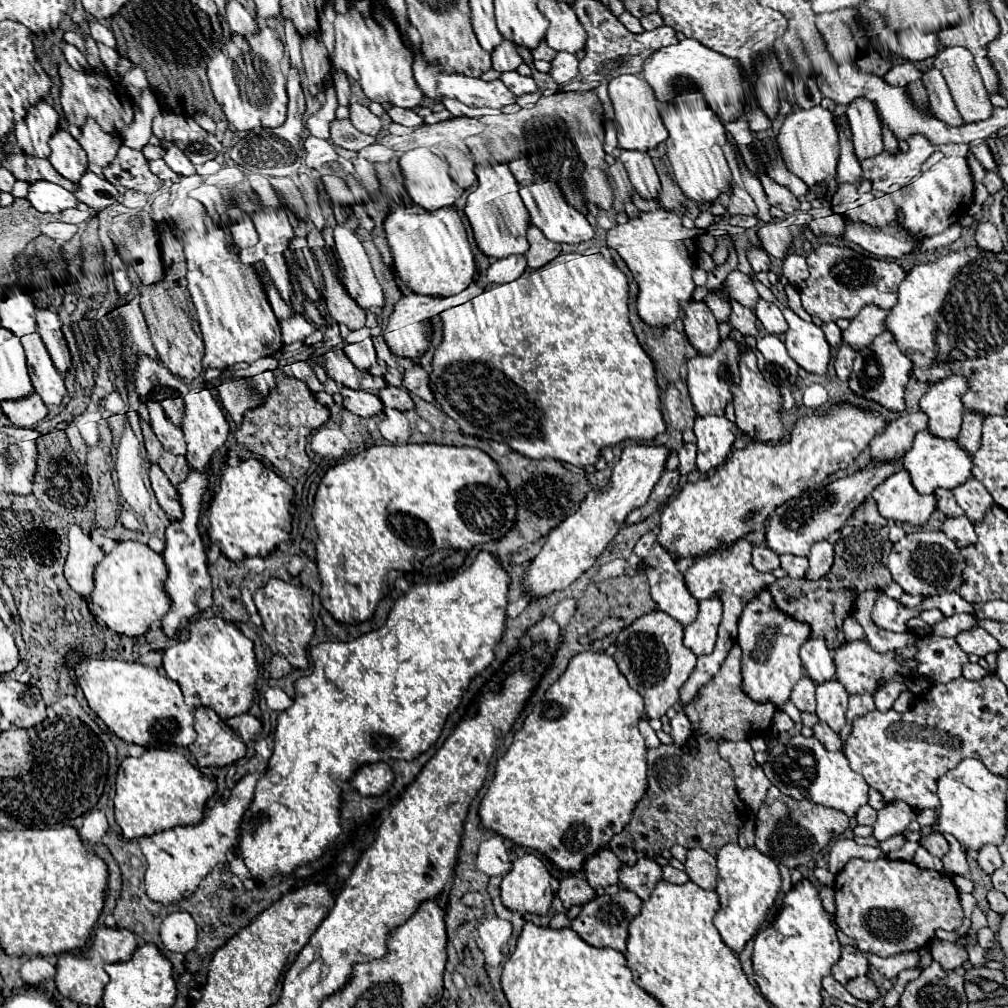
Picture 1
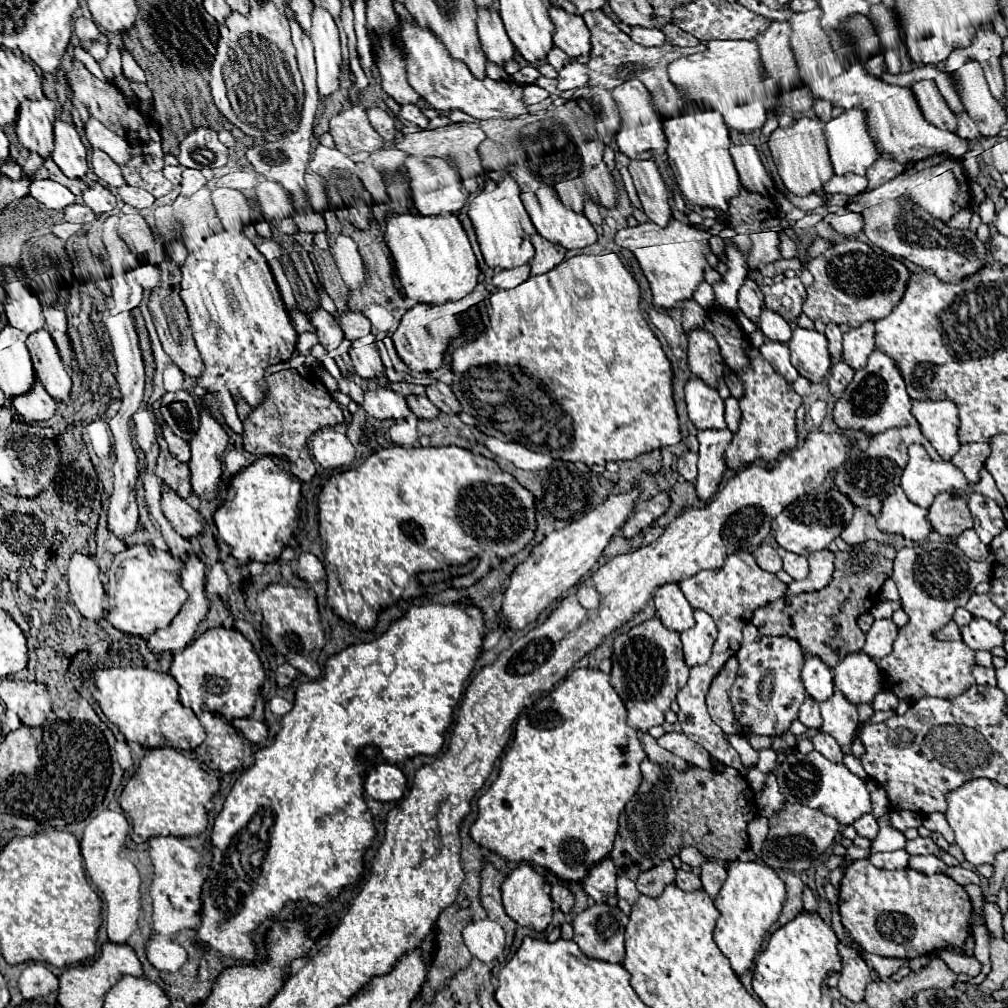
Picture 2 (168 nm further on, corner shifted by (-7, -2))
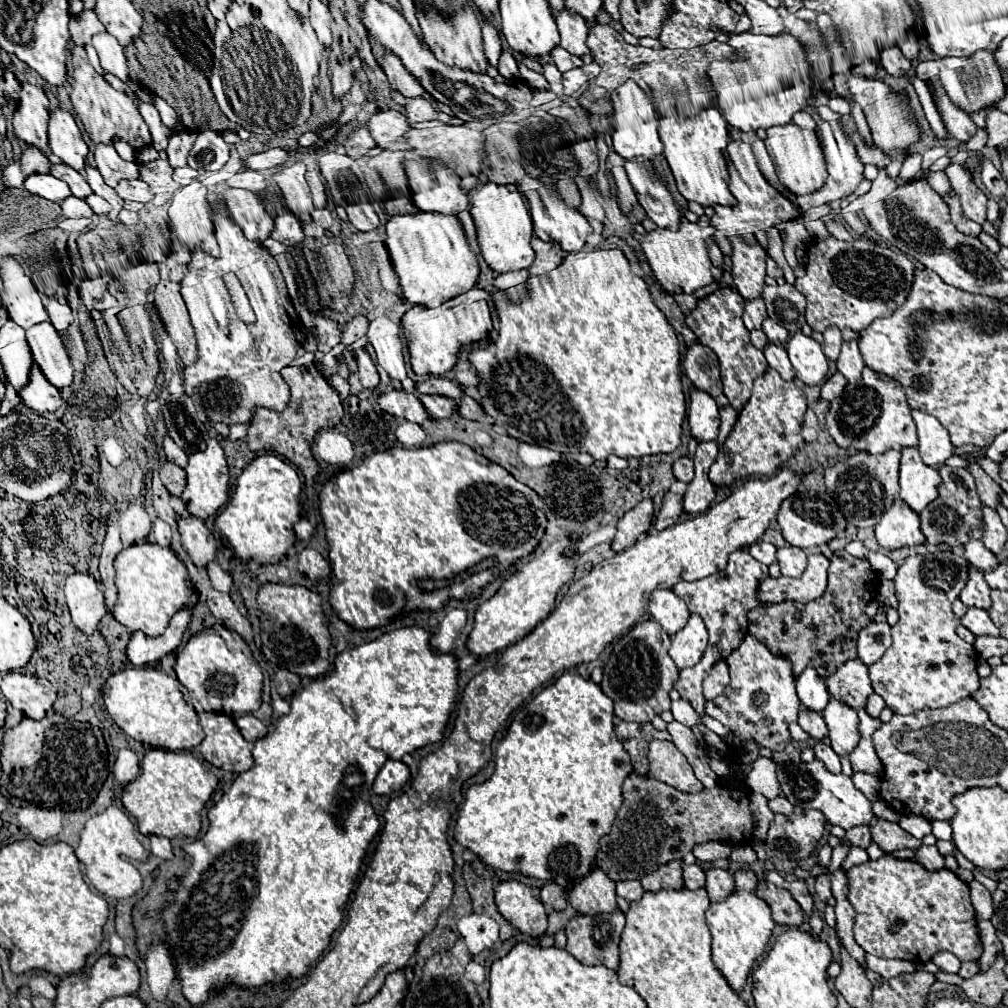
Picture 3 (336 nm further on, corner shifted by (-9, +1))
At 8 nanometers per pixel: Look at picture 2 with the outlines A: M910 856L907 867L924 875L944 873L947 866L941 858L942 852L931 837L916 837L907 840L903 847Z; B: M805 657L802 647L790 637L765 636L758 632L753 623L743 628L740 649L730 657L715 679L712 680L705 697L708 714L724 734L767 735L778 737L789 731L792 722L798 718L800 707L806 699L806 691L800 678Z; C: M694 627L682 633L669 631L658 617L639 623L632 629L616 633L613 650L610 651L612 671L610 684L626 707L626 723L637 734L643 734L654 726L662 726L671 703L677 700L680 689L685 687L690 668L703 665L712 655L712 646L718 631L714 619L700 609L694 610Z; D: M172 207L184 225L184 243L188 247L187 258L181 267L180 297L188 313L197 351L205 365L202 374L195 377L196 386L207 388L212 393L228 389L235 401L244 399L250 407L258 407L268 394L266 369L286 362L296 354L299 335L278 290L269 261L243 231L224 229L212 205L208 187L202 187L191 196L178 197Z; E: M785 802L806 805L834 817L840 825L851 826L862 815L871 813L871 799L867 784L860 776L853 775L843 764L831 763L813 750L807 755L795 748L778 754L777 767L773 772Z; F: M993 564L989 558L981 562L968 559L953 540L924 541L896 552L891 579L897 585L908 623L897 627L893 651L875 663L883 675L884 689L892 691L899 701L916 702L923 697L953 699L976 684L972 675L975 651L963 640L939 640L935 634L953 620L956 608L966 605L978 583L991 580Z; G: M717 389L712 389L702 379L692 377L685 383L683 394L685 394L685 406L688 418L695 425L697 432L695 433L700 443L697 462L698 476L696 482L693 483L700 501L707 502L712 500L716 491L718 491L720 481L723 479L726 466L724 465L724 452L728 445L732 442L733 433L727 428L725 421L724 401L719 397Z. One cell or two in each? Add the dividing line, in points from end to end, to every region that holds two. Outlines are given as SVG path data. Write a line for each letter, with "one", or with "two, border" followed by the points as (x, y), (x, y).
A: two, border (911, 856), (913, 854), (931, 853), (940, 857)
B: two, border (734, 656), (737, 663), (737, 671), (729, 690), (729, 699), (734, 722), (741, 733)
C: two, border (679, 634), (683, 660), (690, 667)
D: one
E: one
F: one
G: two, border (727, 428), (712, 429), (697, 430)

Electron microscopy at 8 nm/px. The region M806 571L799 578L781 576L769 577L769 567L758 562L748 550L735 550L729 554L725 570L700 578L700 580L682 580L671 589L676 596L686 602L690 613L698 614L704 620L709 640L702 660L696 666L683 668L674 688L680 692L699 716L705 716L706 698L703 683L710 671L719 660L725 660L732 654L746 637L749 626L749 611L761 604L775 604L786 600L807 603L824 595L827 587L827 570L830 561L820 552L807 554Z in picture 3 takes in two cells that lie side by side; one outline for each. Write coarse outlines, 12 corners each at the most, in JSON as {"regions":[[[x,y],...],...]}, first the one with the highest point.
{"regions":[[[748,550],[671,589],[704,620],[702,660],[674,688],[705,716],[703,683],[746,637],[769,567]],[[807,554],[799,578],[768,577],[761,604],[807,603],[824,595],[830,561]]]}

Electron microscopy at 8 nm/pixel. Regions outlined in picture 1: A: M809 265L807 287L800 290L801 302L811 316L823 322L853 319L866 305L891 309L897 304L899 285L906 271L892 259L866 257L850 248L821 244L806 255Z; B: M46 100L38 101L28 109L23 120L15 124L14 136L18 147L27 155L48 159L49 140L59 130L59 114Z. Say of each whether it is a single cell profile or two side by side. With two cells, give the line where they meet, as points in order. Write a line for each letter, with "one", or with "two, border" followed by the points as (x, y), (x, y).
A: one
B: one

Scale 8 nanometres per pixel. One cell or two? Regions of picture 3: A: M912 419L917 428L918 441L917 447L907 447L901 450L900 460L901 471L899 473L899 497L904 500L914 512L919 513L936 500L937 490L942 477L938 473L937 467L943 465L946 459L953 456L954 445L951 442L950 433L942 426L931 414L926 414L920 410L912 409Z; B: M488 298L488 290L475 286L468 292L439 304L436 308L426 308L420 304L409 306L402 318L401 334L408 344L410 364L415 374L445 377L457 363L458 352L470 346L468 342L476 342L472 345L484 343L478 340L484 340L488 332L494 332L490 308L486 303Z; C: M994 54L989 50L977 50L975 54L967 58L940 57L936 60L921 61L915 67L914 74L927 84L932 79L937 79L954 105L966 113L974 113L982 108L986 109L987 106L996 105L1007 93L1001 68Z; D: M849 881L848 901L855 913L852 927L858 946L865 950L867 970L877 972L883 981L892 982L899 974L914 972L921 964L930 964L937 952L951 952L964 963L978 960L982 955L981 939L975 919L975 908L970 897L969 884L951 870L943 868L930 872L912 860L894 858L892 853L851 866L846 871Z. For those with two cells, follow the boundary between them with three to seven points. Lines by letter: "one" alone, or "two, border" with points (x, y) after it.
A: two, border (917, 447), (921, 459), (926, 464), (936, 468)
B: one
C: one
D: two, border (865, 953), (873, 953), (880, 957), (901, 958), (911, 961), (918, 966)

